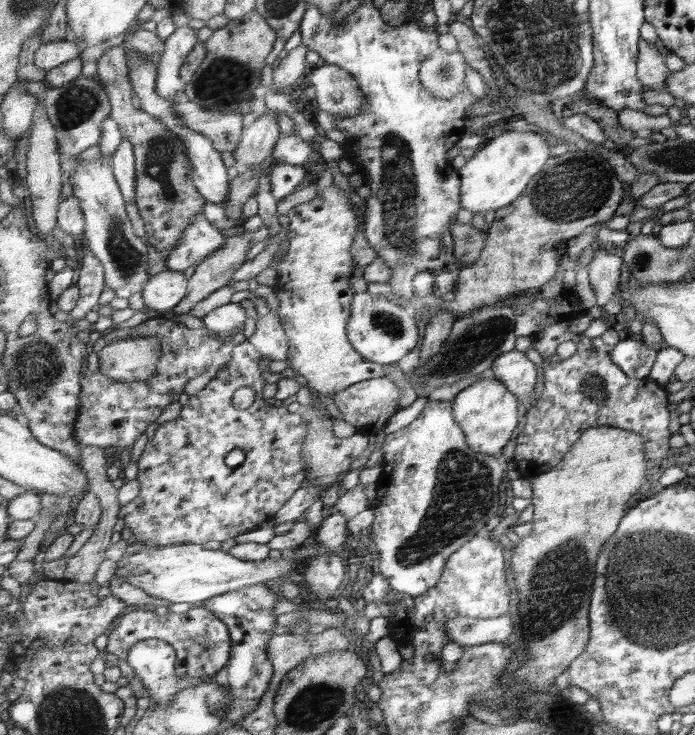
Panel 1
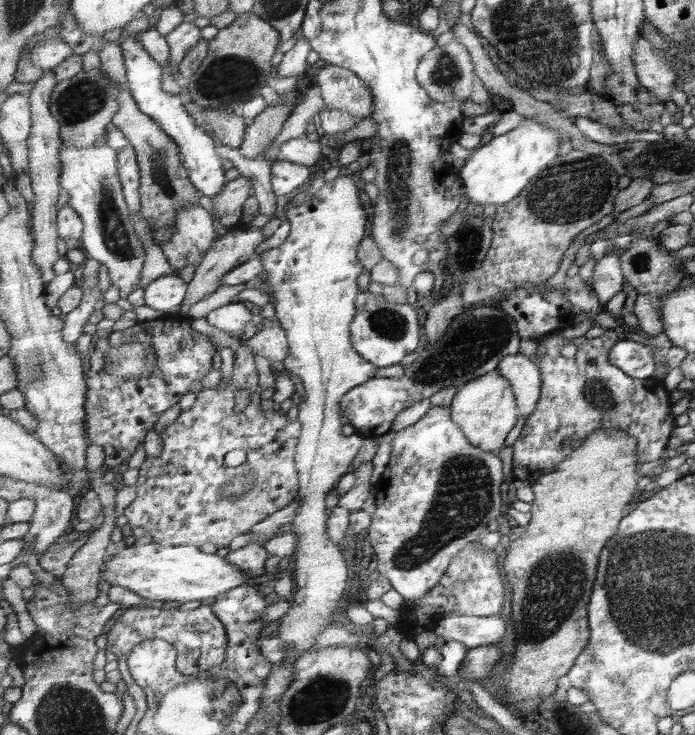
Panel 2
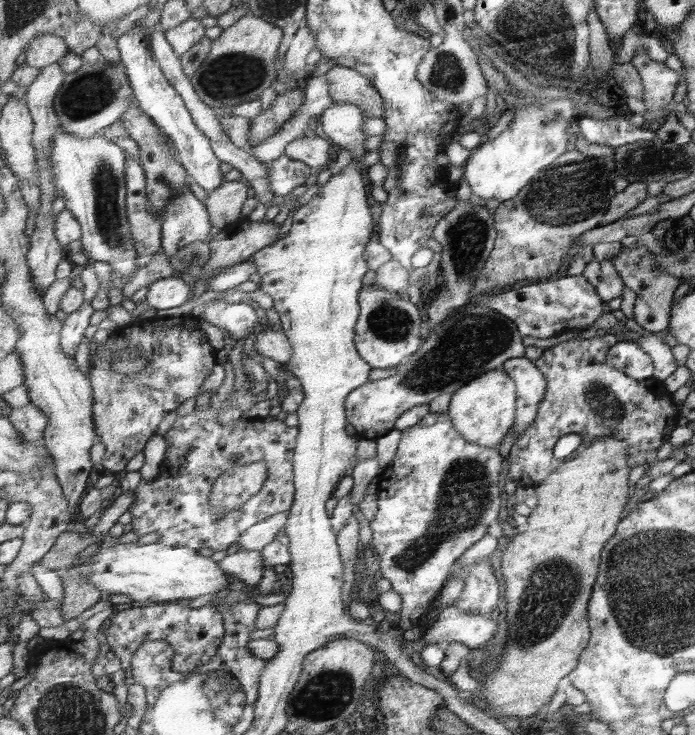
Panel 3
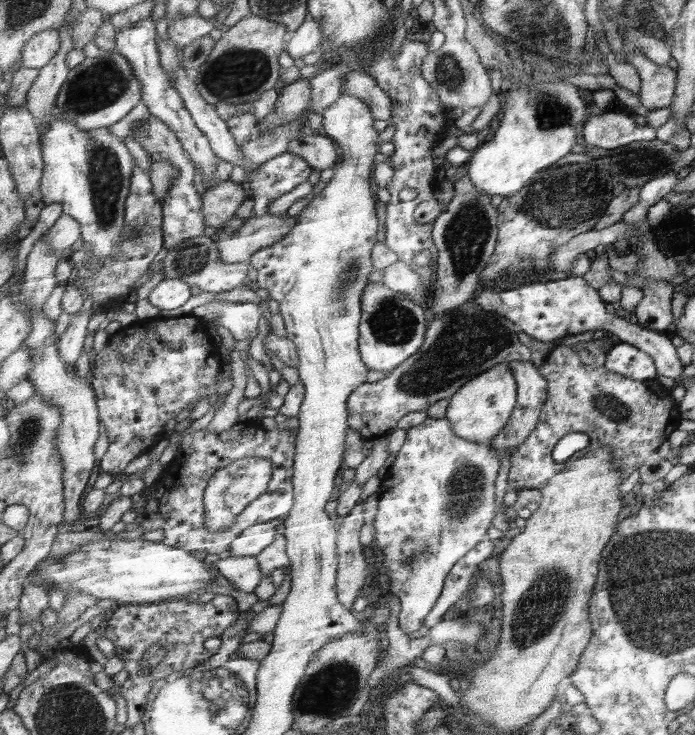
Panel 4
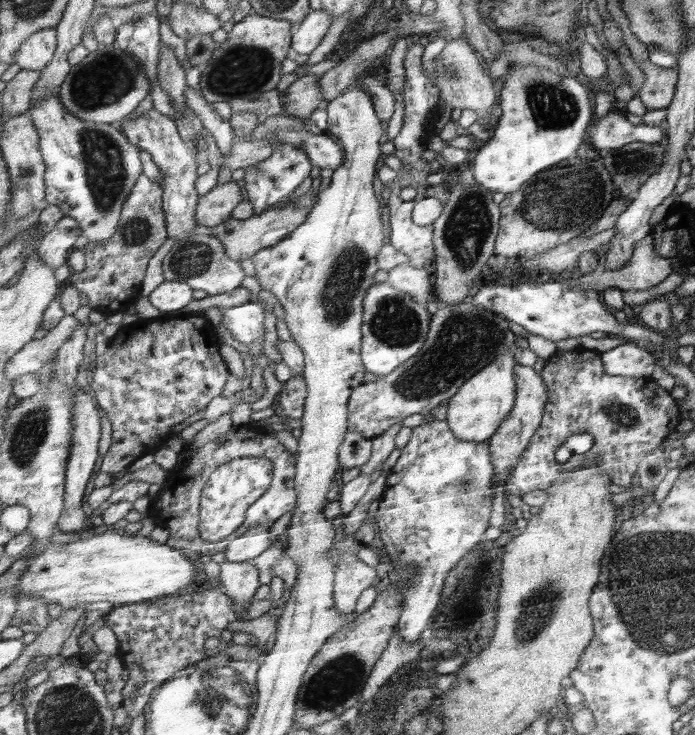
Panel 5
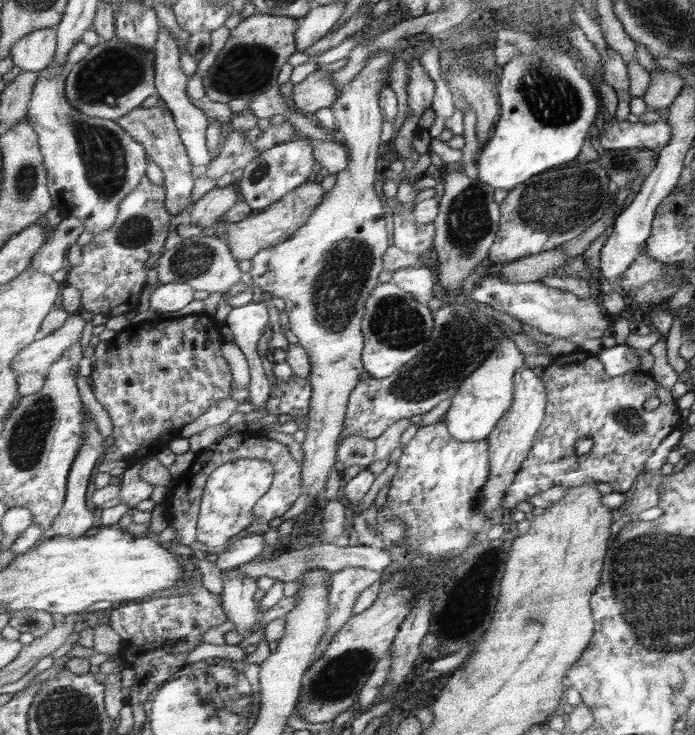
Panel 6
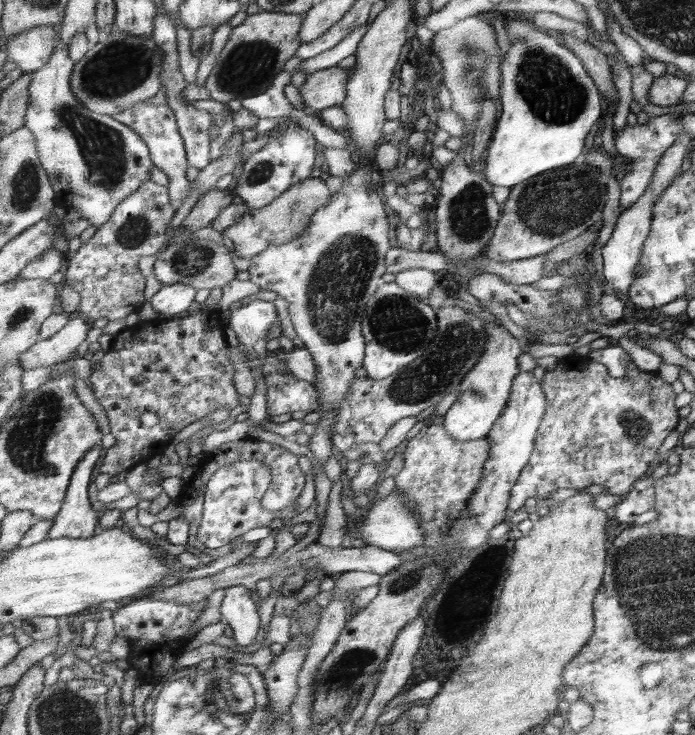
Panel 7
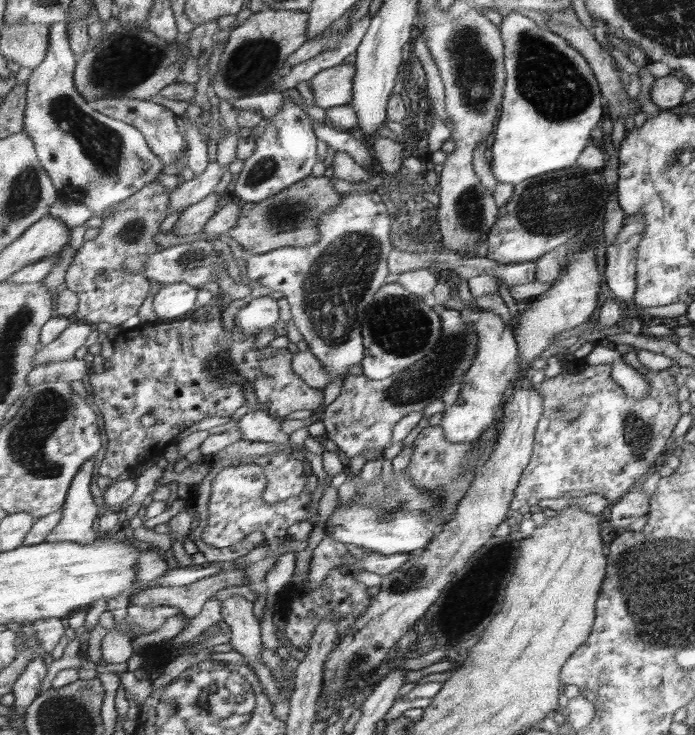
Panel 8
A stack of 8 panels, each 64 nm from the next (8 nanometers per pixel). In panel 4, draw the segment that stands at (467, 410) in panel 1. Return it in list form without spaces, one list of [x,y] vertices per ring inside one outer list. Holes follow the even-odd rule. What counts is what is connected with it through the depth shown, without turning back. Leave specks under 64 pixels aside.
[[[509,361],[479,374],[463,385],[449,400],[446,417],[454,427],[455,434],[469,442],[492,445],[495,437],[503,432],[503,428],[511,420],[518,405],[518,382],[509,367]]]

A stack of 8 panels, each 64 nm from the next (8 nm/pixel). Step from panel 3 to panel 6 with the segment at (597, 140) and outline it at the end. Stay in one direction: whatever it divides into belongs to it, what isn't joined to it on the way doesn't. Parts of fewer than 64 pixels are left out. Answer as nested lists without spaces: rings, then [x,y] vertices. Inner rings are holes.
[[[666,117],[646,124],[621,122],[613,118],[599,132],[599,142],[606,152],[647,148],[660,153],[673,138],[673,127],[669,121]]]

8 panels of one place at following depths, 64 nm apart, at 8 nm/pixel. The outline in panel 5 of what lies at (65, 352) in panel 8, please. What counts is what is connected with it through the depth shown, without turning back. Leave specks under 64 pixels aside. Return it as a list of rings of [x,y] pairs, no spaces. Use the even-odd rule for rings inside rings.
[[[67,314],[47,335],[28,342],[23,350],[7,362],[5,375],[9,377],[9,381],[15,384],[15,380],[21,379],[23,375],[41,372],[43,366],[47,366],[49,360],[55,358],[57,350],[73,336],[79,324],[81,322],[75,316]]]

